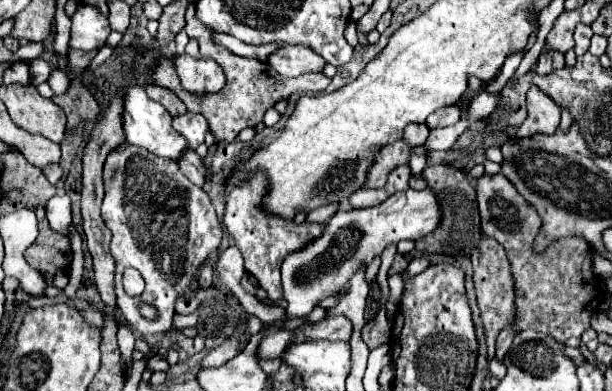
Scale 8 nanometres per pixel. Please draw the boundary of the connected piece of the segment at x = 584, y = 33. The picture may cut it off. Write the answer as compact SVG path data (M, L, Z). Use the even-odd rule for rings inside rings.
M577 25L577 29L575 29L575 53L577 53L577 57L587 53L591 37L593 37L593 31L589 25Z

